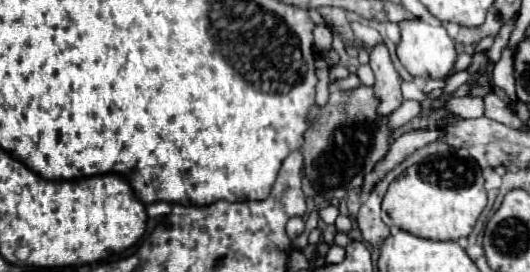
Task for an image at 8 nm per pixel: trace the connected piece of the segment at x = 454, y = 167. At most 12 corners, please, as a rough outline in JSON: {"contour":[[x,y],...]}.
{"contour":[[438,152],[398,176],[382,220],[470,236],[486,208],[476,160]]}

